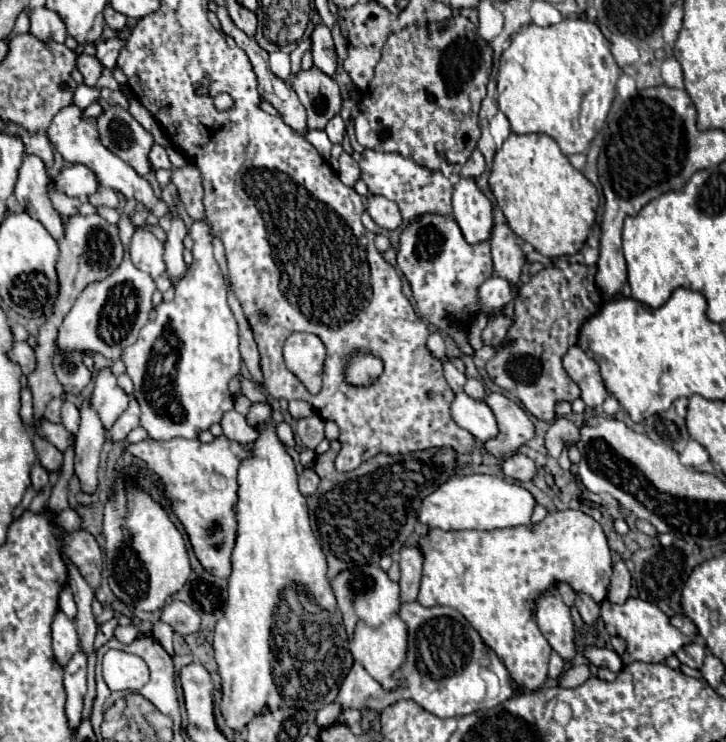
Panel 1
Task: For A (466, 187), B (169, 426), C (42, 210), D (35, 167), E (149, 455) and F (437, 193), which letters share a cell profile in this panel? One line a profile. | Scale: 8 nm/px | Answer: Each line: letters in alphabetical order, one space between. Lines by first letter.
A
B
C D
E
F

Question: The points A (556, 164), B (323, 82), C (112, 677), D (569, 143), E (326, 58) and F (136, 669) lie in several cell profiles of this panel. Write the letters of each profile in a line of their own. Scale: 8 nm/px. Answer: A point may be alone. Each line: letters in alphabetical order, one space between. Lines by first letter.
A
B
C F
D
E

